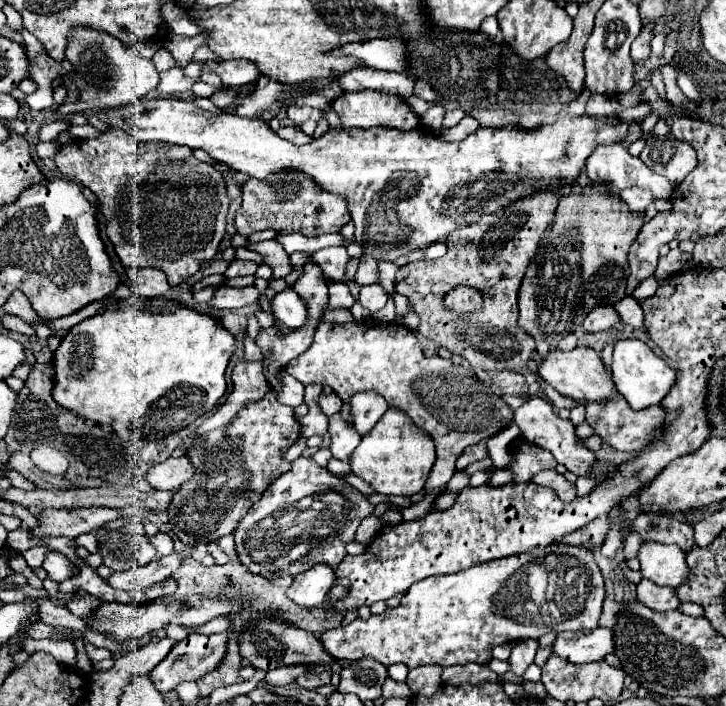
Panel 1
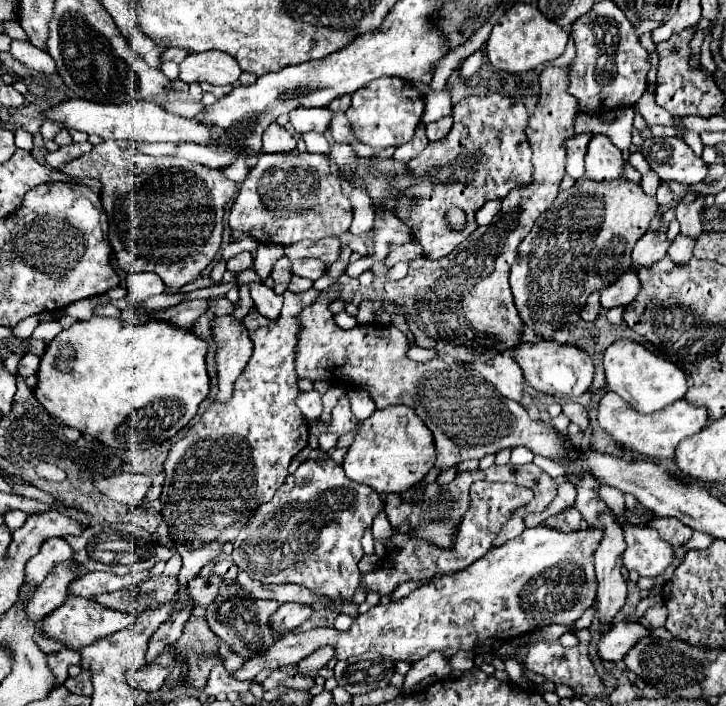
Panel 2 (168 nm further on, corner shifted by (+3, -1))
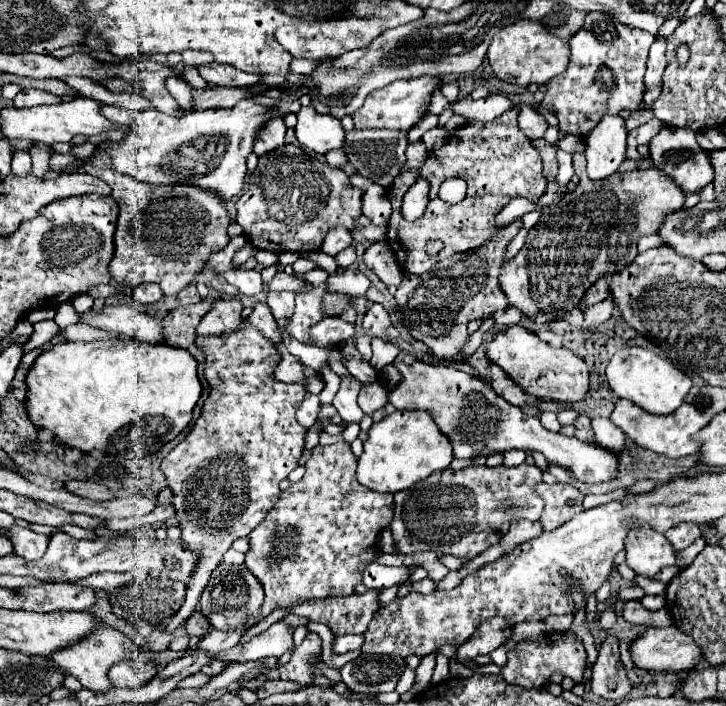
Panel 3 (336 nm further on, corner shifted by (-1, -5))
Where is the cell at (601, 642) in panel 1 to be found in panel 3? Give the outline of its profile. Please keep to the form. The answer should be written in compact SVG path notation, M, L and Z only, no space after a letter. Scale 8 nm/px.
M674 625L668 629L652 627L632 643L634 665L646 671L694 671L702 661L702 651Z

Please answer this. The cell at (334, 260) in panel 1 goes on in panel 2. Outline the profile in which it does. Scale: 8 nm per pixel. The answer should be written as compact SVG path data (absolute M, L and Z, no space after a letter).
M294 259L292 261L292 273L306 277L310 281L316 281L326 273L326 263L320 259Z

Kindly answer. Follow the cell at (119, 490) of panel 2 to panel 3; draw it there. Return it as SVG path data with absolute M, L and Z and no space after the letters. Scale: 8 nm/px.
M66 481L64 489L70 491L70 493L74 493L74 495L78 495L78 497L92 499L92 501L114 499L114 495L112 495L110 489L106 489L100 483L92 483L92 481Z

